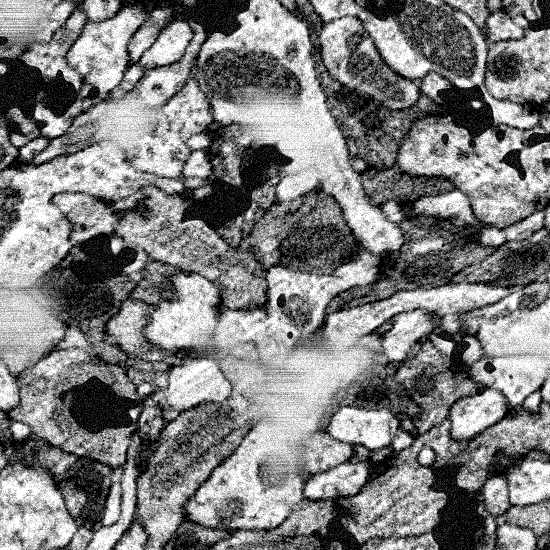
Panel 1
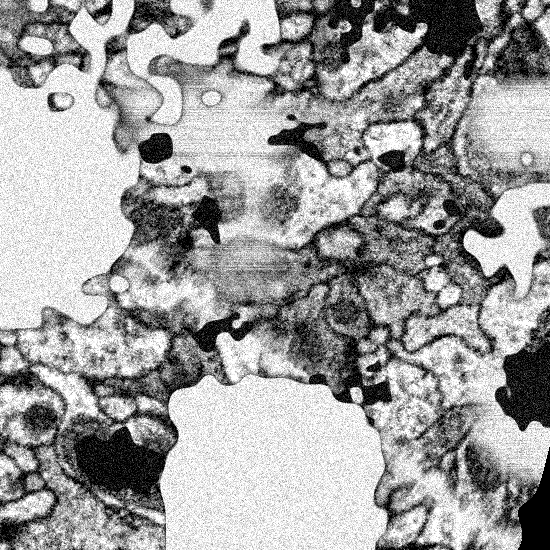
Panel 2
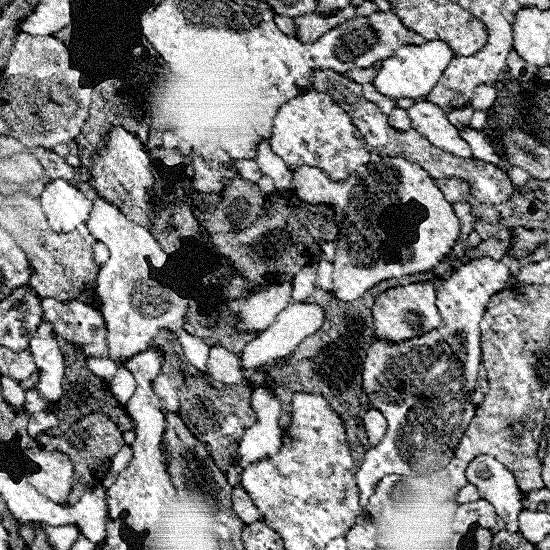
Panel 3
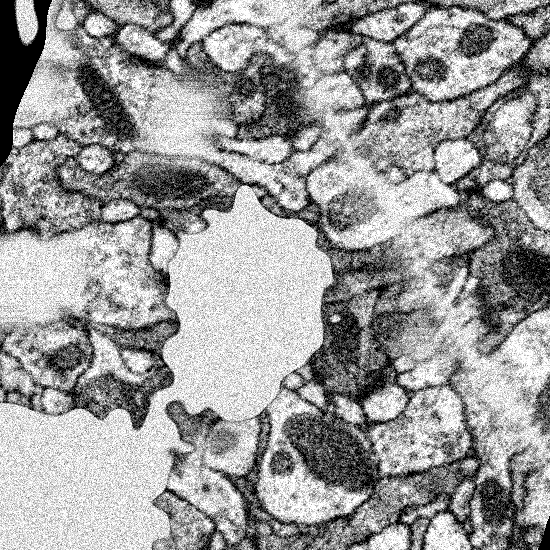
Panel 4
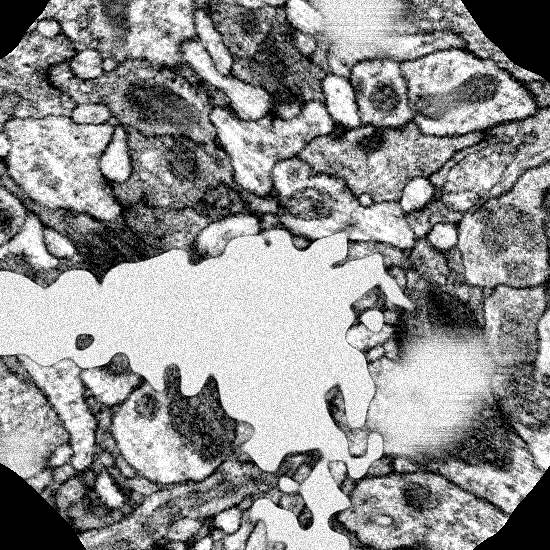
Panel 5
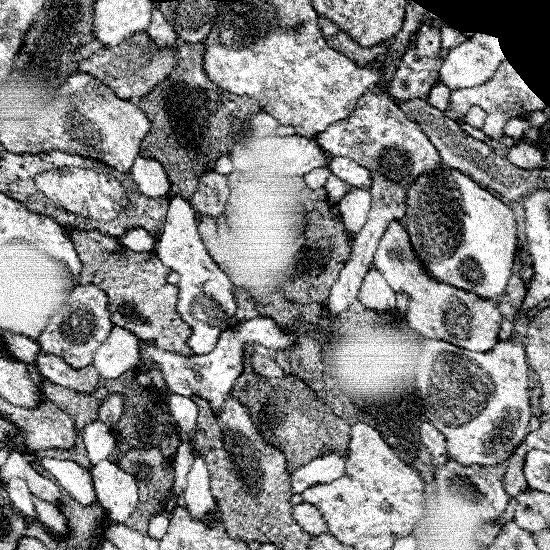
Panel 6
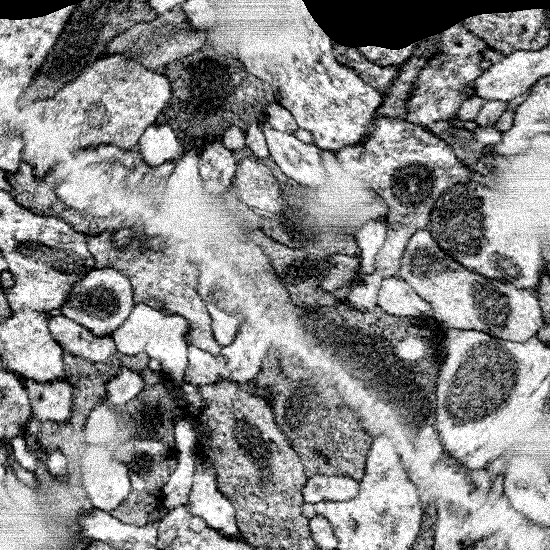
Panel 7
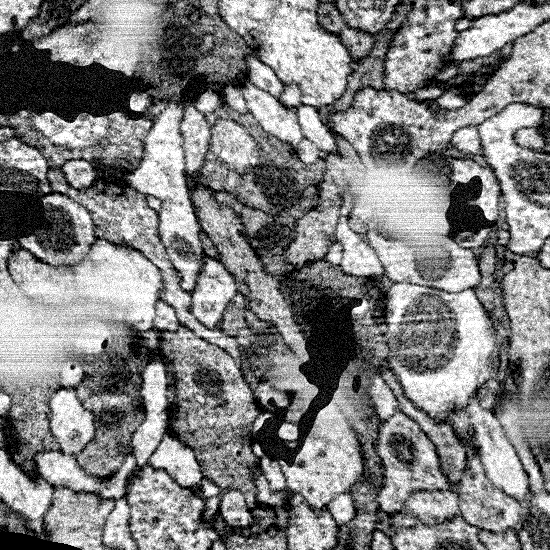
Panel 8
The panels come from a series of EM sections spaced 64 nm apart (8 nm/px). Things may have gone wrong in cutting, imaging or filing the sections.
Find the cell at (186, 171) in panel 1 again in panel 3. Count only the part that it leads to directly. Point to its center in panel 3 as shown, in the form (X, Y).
(281, 173)

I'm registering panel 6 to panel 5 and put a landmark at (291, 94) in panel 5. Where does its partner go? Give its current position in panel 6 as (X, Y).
(150, 392)

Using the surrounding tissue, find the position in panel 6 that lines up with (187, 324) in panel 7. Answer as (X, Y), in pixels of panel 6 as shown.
(168, 335)

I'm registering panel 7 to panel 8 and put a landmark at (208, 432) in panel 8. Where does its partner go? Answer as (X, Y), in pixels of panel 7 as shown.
(244, 486)

